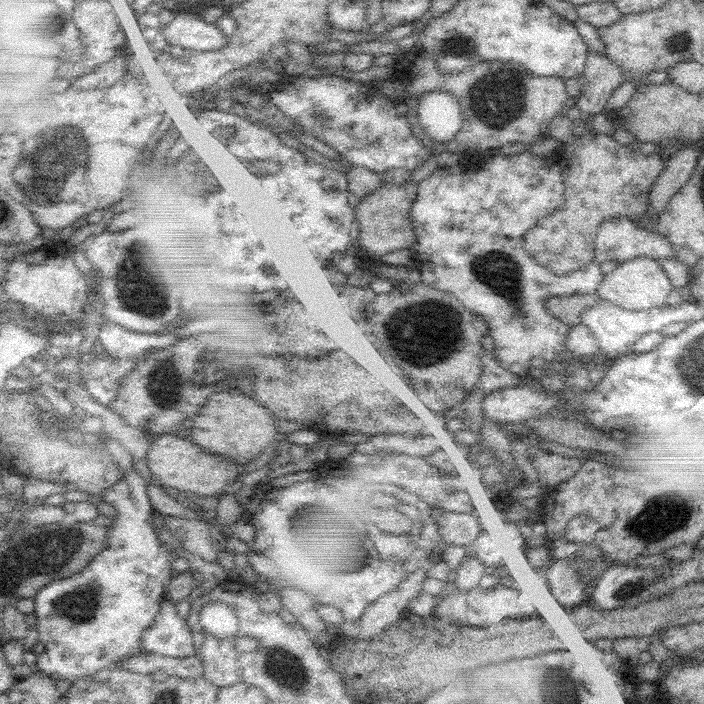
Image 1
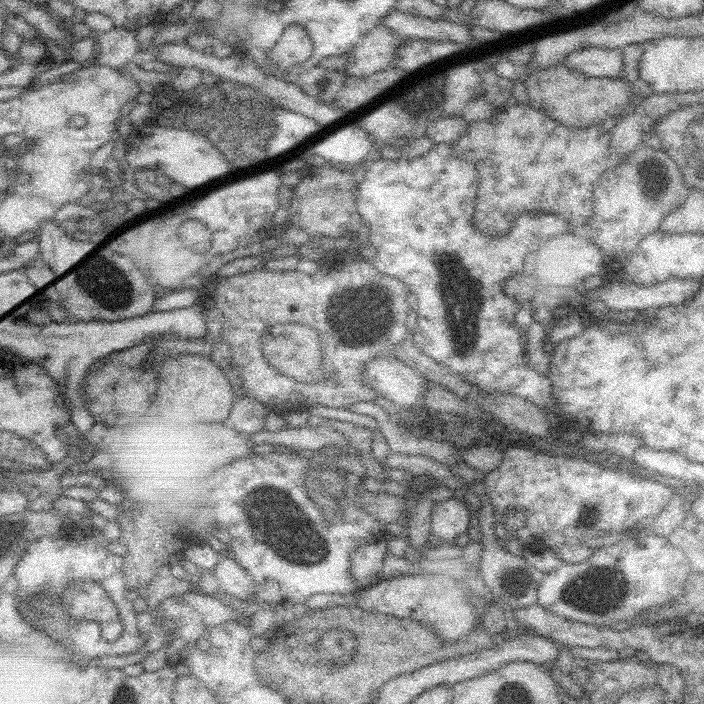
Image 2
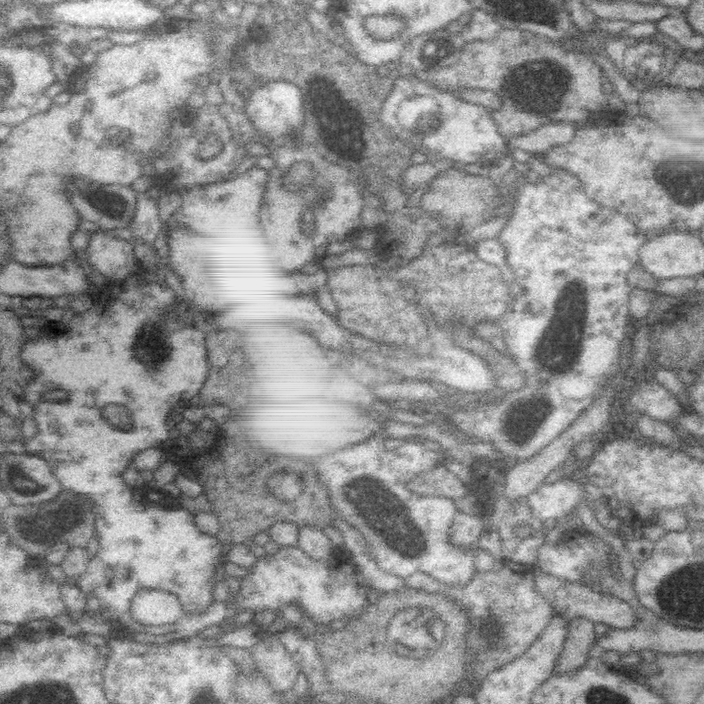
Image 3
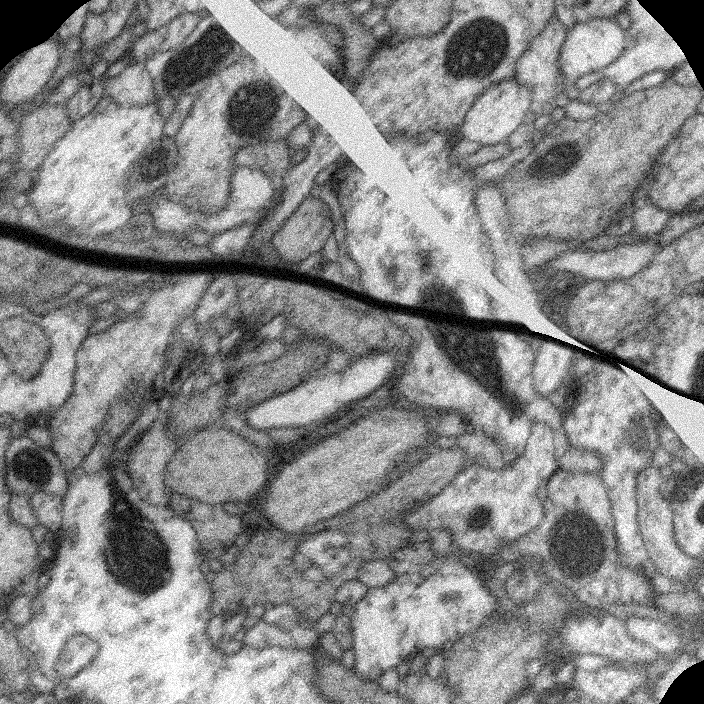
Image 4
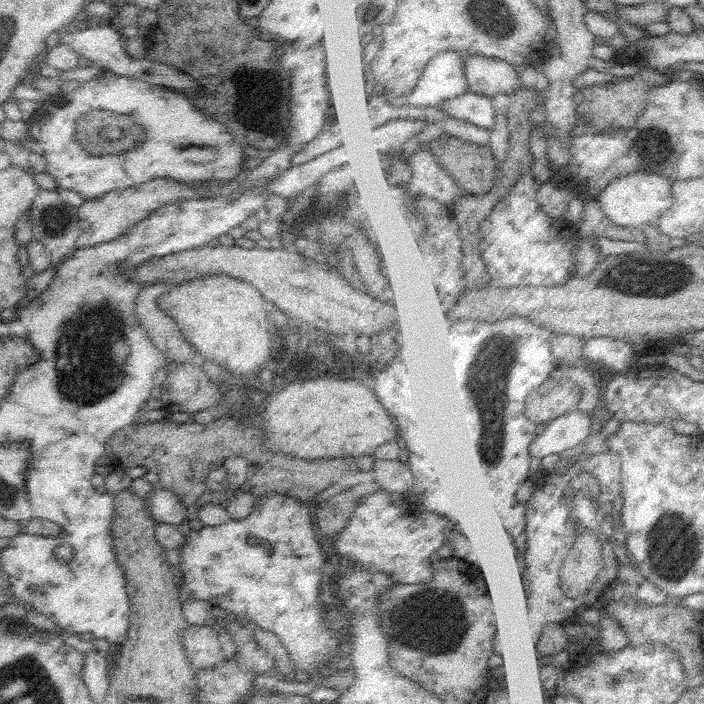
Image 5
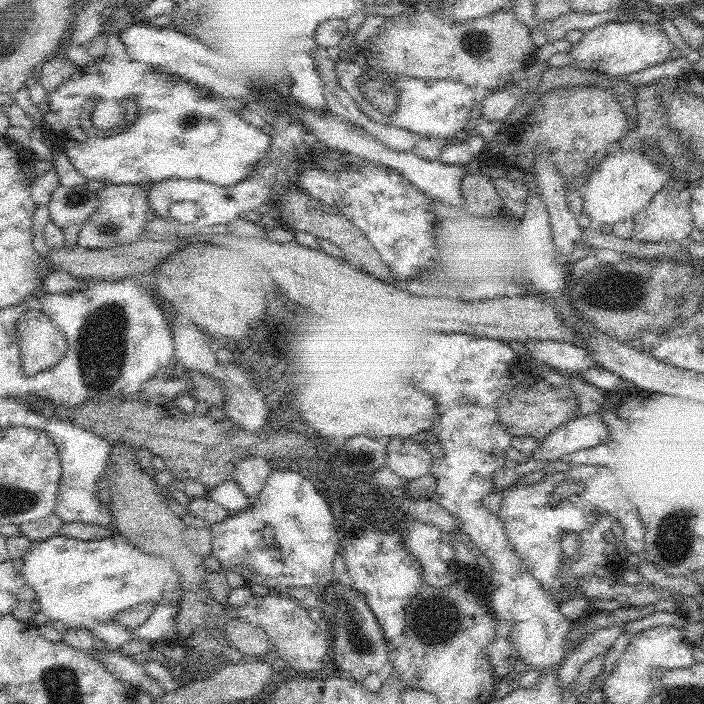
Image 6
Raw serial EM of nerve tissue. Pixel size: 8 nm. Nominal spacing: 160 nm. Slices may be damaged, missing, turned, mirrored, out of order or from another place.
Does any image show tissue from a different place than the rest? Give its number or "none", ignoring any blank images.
none

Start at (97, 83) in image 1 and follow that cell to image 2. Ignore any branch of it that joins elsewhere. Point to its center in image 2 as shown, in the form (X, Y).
(118, 47)

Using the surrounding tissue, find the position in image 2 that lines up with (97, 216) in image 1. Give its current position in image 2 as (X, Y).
(52, 224)

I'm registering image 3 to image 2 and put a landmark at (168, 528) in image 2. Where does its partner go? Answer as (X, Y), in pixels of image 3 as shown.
(259, 508)

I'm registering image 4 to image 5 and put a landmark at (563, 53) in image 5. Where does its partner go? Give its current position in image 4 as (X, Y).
(349, 36)

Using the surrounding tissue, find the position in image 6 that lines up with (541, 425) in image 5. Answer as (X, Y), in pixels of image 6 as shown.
(524, 441)

